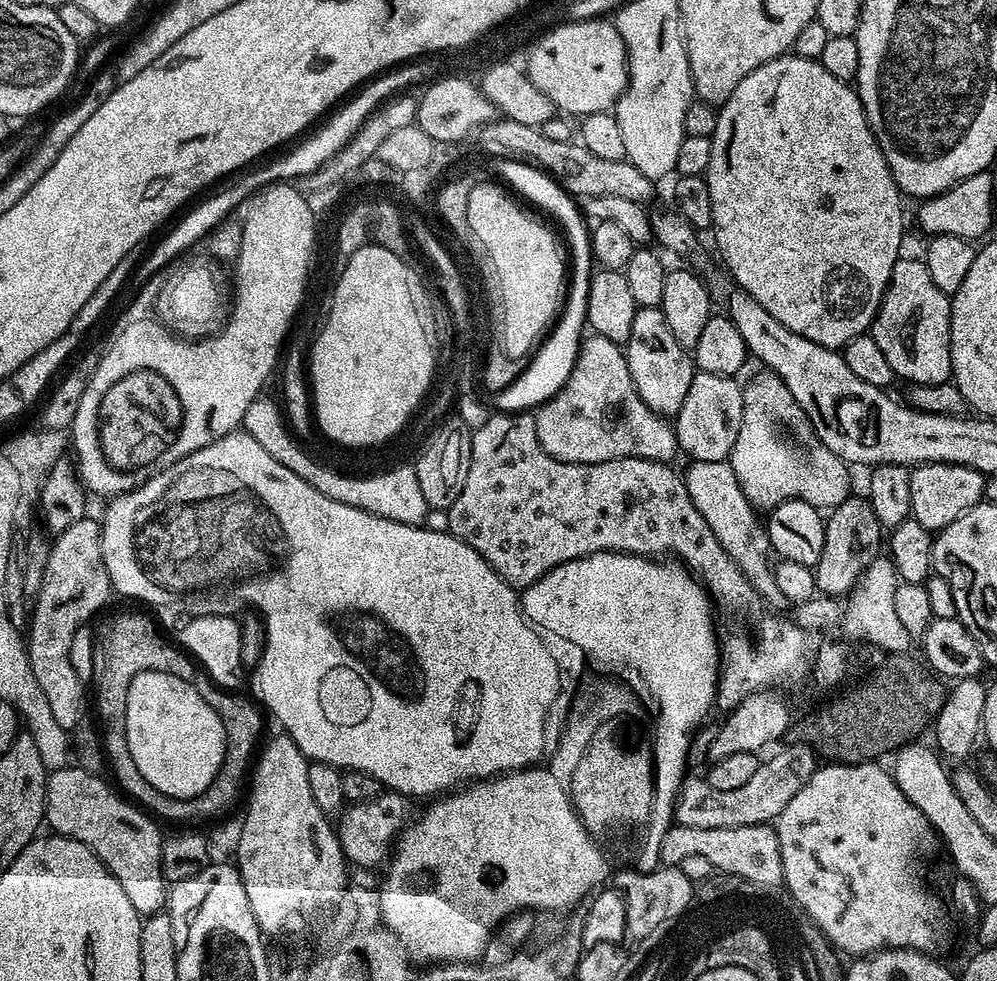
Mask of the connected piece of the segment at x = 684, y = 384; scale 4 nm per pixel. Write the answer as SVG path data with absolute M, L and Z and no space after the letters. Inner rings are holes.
M637 308L634 314L634 326L630 326L630 338L626 345L626 355L630 366L630 378L634 378L634 386L659 416L675 417L682 402L686 402L686 390L690 390L690 382L694 375L694 360L689 349L684 348L670 334L670 326L666 326L666 314L658 308Z

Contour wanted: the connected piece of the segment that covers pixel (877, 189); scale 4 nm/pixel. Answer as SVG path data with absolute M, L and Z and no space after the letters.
M795 54L779 56L746 74L746 78L734 86L734 94L730 94L725 104L719 105L716 129L711 138L712 153L706 173L712 207L711 231L716 232L716 248L732 279L746 290L746 294L750 294L750 298L754 298L754 302L758 302L758 306L762 306L762 310L770 310L786 330L794 330L794 334L802 334L802 338L810 338L810 342L818 342L818 346L840 350L855 336L865 335L871 329L872 320L888 289L890 274L902 256L900 243L904 240L904 208L900 205L901 190L890 174L886 158L882 158L882 150L866 122L864 107L855 87L834 78L834 74L822 67L819 60L807 60Z

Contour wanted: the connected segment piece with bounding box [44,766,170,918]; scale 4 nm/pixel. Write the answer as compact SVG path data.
M65 766L49 771L44 807L47 827L52 827L49 829L57 836L68 836L71 840L86 845L108 867L110 874L114 874L114 878L122 882L122 890L126 890L130 903L134 905L134 910L140 912L141 917L147 918L155 912L165 911L170 884L164 879L162 870L164 836L162 831L160 832L161 825L147 811L141 810L135 803L125 799L119 791L114 790L111 783L108 785L106 781L91 776L92 774L89 769L77 766Z

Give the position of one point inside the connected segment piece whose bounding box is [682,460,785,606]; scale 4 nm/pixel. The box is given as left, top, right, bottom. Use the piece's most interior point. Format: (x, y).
(714, 489)

